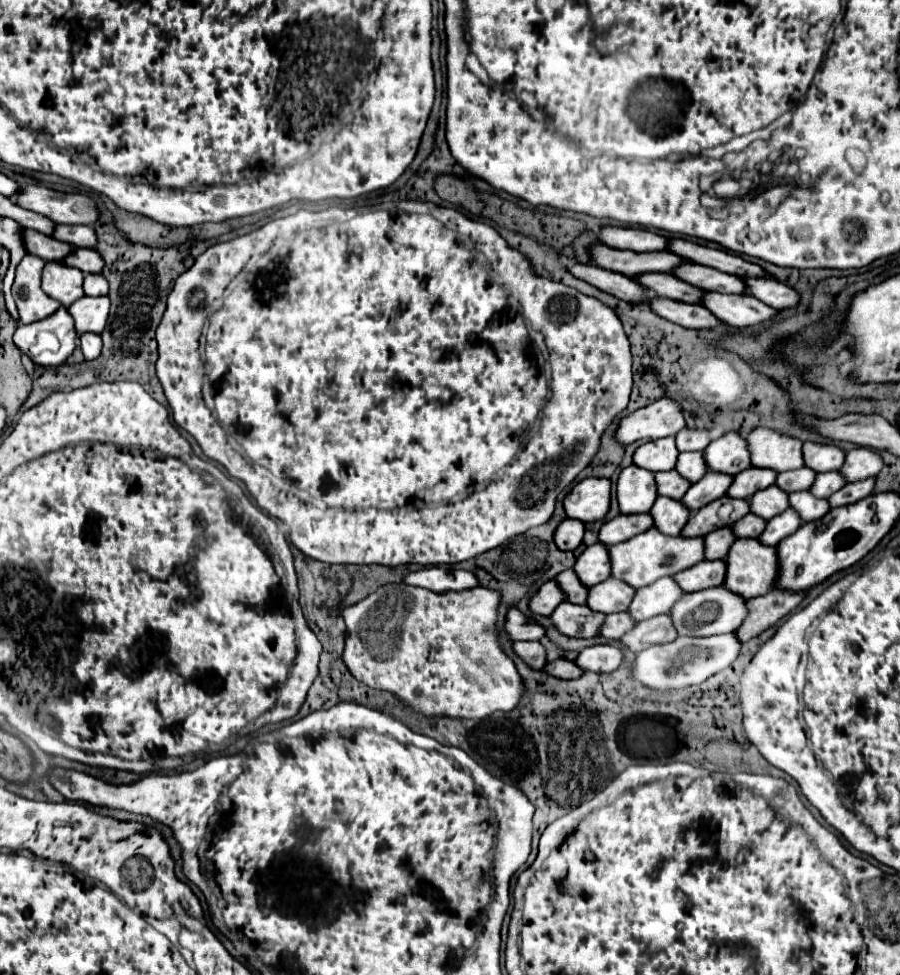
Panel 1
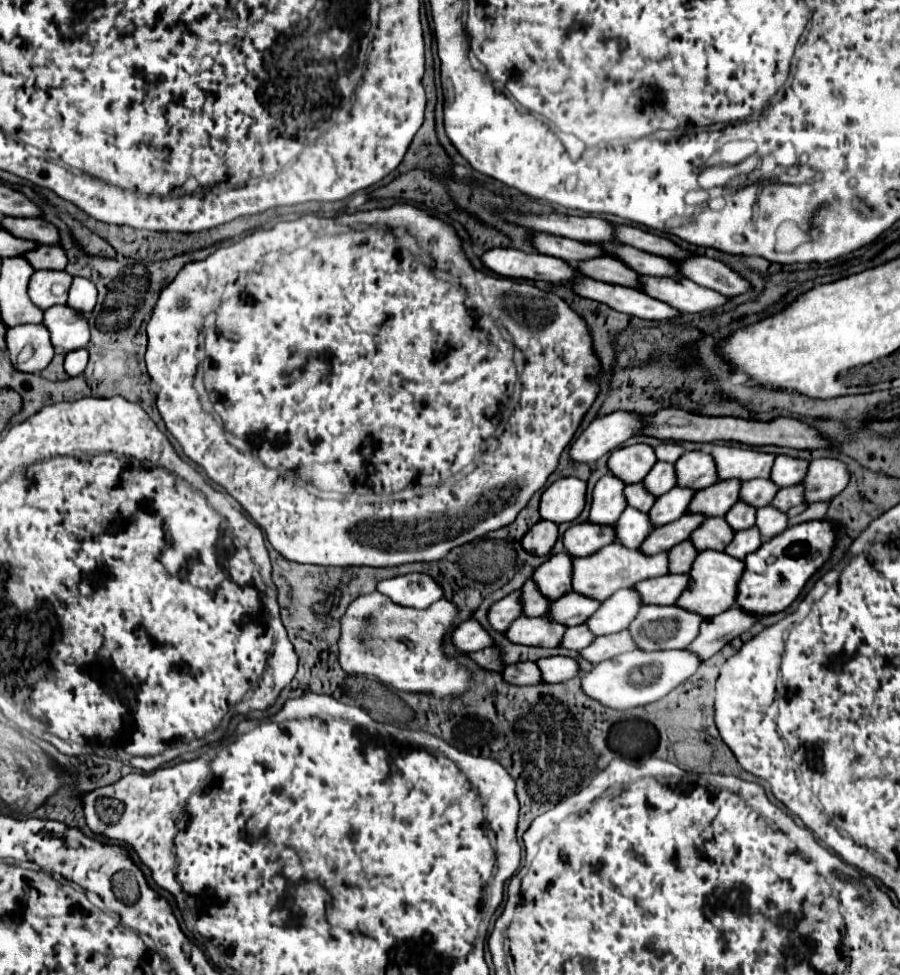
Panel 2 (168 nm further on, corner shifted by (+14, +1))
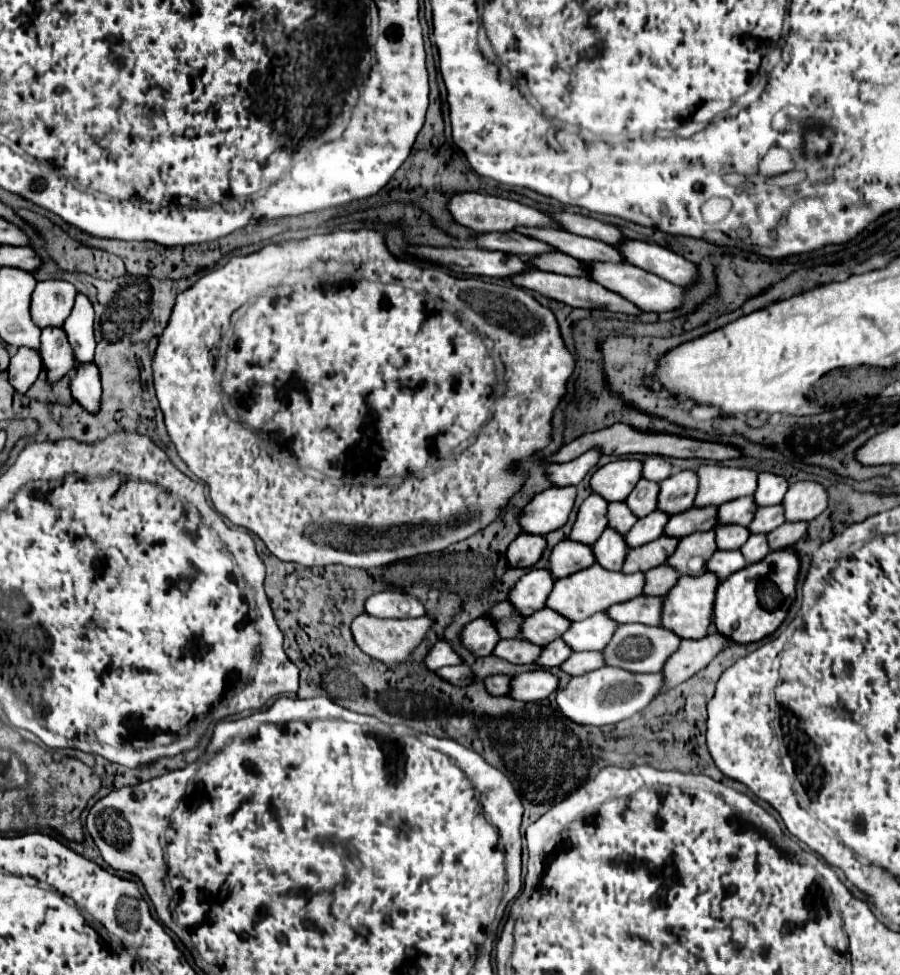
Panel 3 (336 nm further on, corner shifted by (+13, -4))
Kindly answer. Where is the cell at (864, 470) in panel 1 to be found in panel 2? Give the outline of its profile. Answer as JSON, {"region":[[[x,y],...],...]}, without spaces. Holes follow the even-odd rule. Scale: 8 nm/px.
{"region":[[[837,458],[813,460],[803,484],[807,504],[831,500],[849,484],[849,466]]]}

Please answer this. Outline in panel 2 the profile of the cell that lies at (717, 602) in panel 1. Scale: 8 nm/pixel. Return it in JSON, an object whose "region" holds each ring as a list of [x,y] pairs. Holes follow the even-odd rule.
{"region":[[[647,604],[641,608],[641,614],[637,614],[629,630],[633,630],[633,640],[641,650],[687,648],[697,638],[703,620],[703,616],[677,604]]]}

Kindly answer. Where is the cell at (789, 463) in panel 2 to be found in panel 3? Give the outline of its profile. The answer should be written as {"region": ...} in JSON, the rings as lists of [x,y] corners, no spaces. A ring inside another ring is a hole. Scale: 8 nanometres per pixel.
{"region":[[[760,473],[758,475],[758,487],[754,493],[756,507],[766,505],[780,505],[788,489],[788,481],[784,477],[778,477],[774,473]]]}

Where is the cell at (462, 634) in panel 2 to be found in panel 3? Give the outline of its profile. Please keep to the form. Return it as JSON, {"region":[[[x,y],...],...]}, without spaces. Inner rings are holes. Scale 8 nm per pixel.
{"region":[[[438,641],[430,651],[428,655],[424,657],[424,667],[428,671],[436,671],[440,667],[446,667],[446,665],[458,665],[460,663],[460,657],[454,653],[454,649],[446,643],[446,641]]]}

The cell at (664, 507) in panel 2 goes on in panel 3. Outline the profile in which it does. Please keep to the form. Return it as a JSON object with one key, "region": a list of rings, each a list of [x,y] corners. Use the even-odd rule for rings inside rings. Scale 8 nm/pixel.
{"region":[[[652,511],[646,515],[646,519],[638,519],[636,525],[624,535],[624,541],[630,549],[642,547],[654,539],[658,539],[664,531],[664,525],[668,523],[668,515],[662,515],[662,511]]]}

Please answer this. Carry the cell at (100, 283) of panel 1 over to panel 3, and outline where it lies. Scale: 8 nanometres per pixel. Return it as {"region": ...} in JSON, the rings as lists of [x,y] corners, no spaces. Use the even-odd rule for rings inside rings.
{"region":[[[78,293],[76,295],[76,305],[70,313],[70,317],[64,323],[64,331],[68,335],[68,343],[74,351],[74,369],[82,363],[92,363],[94,361],[94,309],[92,303],[86,299],[86,295]]]}

